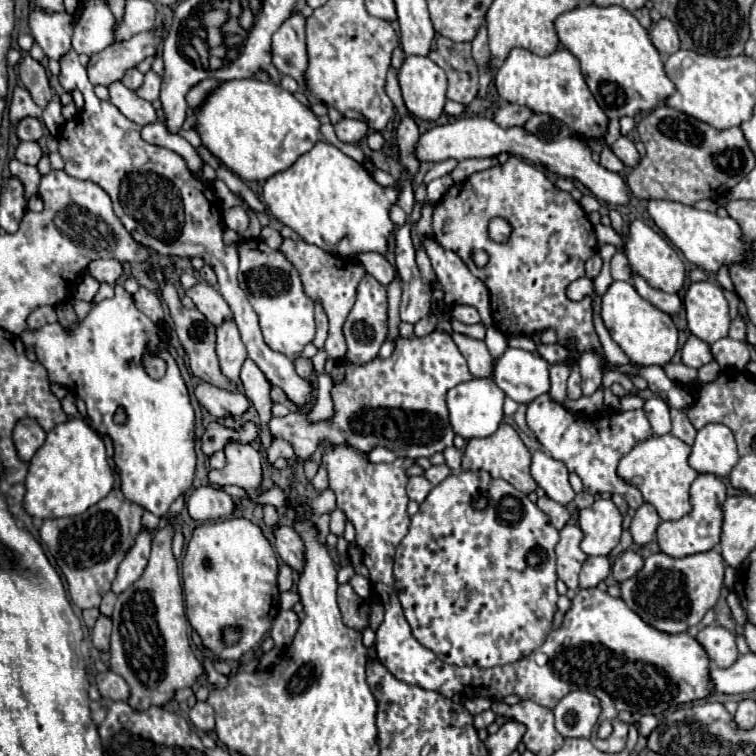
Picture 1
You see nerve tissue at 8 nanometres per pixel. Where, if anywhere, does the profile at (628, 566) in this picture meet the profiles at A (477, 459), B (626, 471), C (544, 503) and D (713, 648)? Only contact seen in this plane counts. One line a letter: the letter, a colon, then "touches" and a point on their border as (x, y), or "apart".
A: apart
B: apart
C: apart
D: apart

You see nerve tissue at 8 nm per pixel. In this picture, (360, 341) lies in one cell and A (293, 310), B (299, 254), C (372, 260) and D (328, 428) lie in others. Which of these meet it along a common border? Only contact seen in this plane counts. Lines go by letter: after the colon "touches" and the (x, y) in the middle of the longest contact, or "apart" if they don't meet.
A: apart
B: touches (347, 315)
C: touches (376, 279)
D: touches (359, 364)

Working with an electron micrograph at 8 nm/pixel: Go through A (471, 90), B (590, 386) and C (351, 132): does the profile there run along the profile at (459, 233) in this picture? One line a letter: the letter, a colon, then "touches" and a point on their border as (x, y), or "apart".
A: apart
B: touches (591, 351)
C: apart

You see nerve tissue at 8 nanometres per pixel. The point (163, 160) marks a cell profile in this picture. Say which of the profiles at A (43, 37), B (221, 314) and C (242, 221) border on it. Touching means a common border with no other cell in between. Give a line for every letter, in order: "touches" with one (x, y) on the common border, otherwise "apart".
A: touches (64, 54)
B: touches (226, 302)
C: touches (222, 218)

